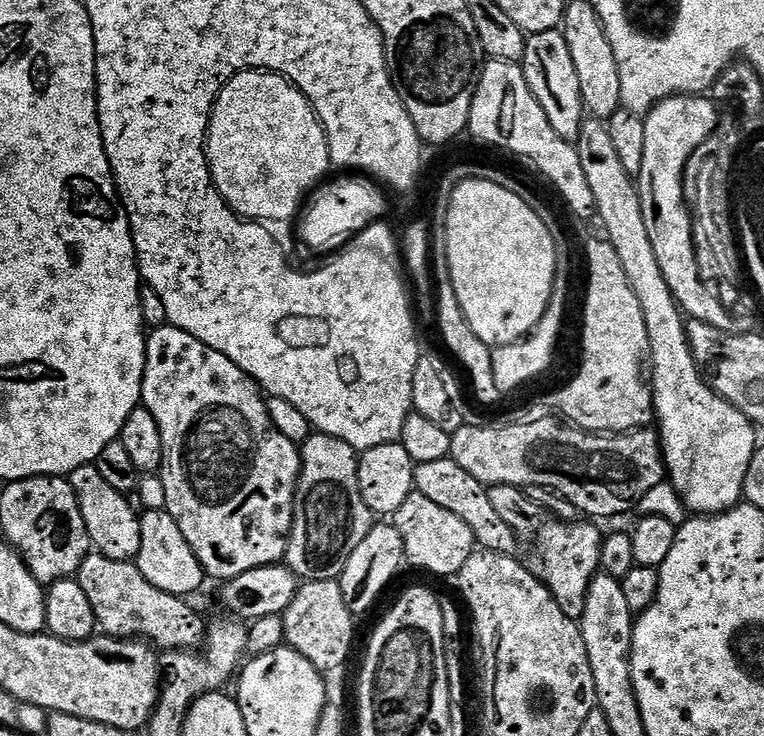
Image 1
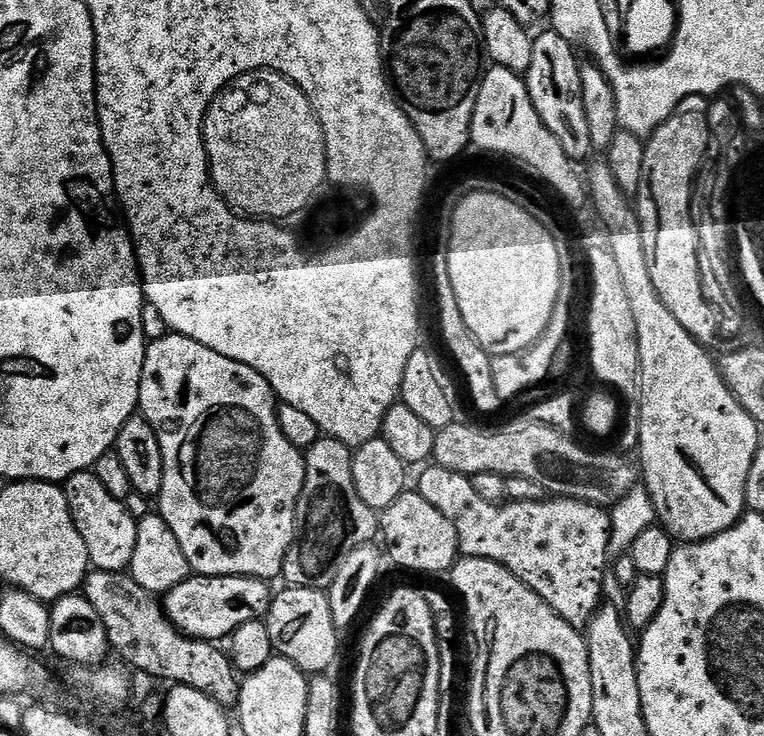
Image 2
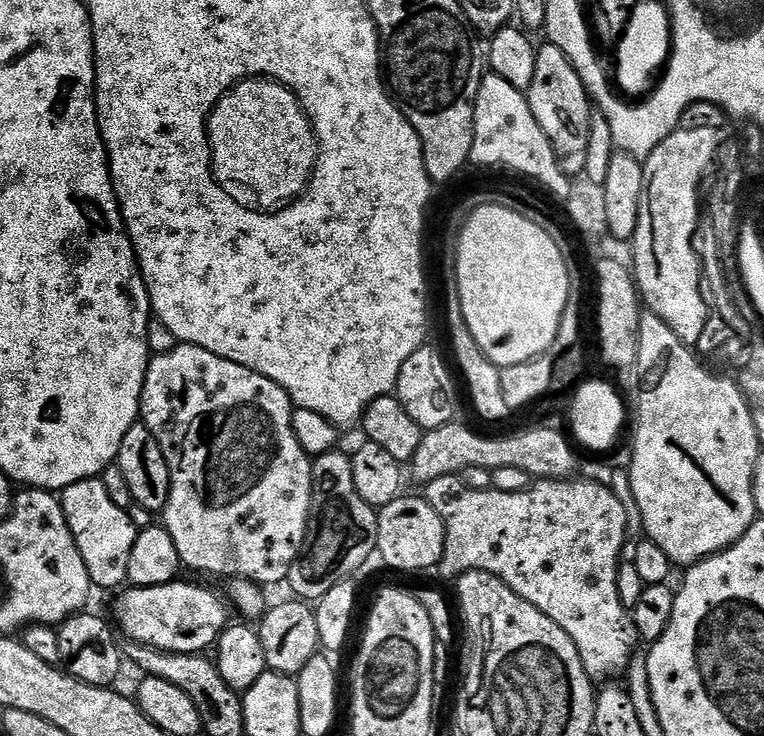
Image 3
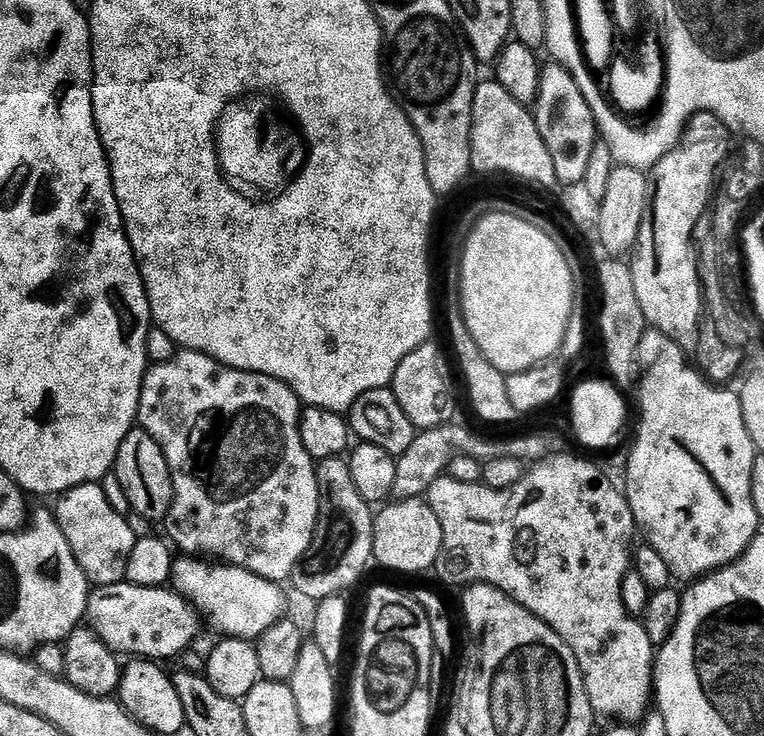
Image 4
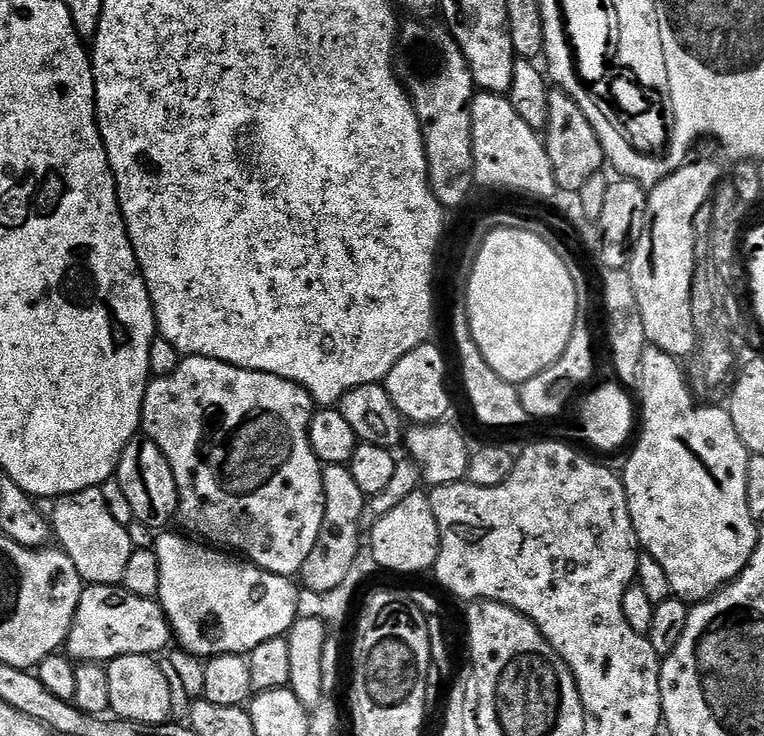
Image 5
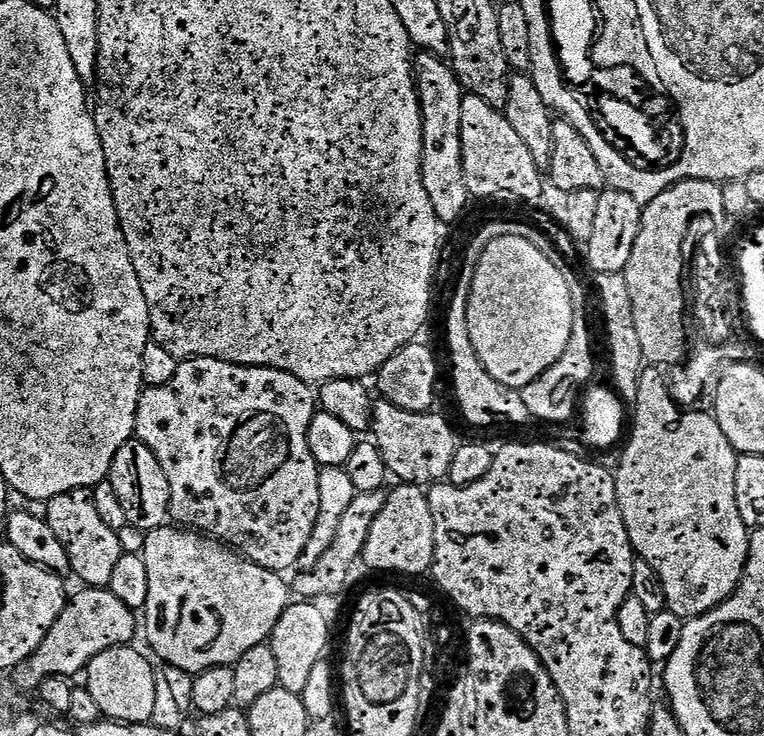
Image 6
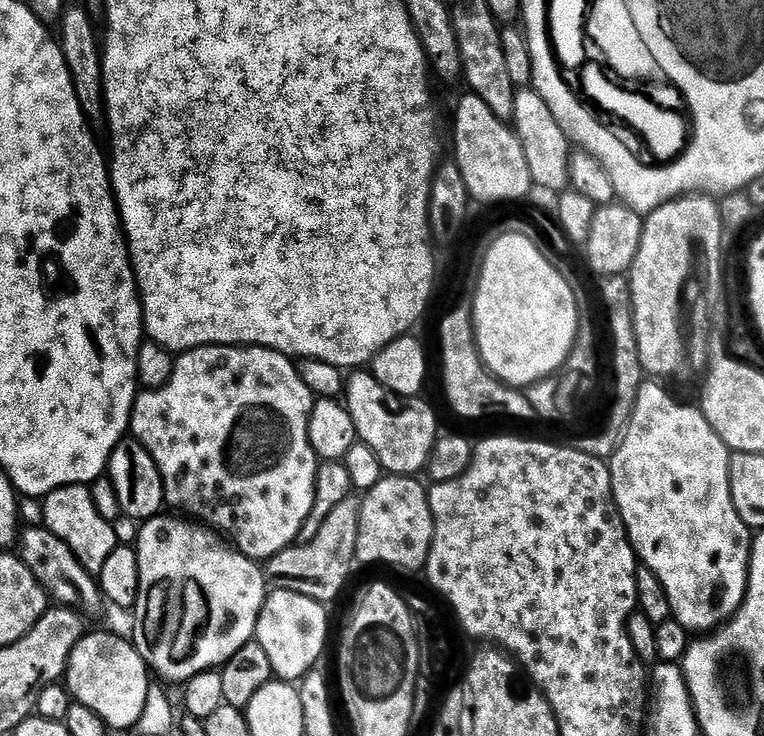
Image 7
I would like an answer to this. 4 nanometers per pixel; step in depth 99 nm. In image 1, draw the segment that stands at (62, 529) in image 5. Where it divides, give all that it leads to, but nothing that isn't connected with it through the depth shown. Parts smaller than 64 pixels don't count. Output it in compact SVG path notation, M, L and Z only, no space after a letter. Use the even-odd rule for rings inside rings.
M87 464L71 472L70 483L76 491L78 506L82 510L88 536L92 540L92 548L106 558L135 561L140 552L142 530L140 516L128 501L131 499L125 493L114 490L114 486L107 485L102 474L98 474L95 464Z

